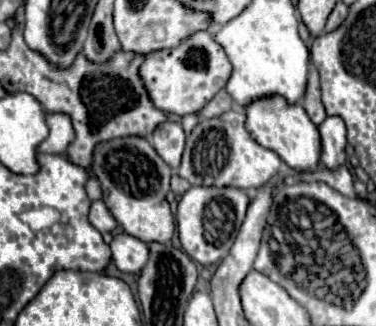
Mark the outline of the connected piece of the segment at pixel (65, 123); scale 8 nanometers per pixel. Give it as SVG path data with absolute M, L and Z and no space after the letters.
M45 112L45 114L47 114L49 136L45 138L45 142L39 144L39 150L49 154L65 154L67 146L75 138L71 118L67 118L67 114L51 114L51 112Z

